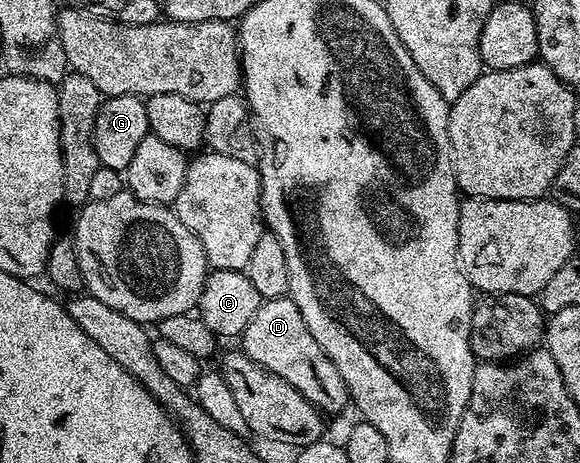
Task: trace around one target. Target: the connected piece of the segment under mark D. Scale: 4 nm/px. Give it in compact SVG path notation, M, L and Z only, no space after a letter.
M278 296L276 300L263 300L260 303L257 314L253 314L249 326L245 326L241 343L243 343L242 351L246 352L249 358L253 358L253 362L265 366L265 370L273 370L277 378L285 378L285 382L289 382L293 390L297 390L309 403L316 405L320 412L330 414L341 411L345 406L348 407L347 387L341 374L337 374L337 366L333 366L325 350L317 346L317 338L309 334L309 326L305 326L305 318L301 318L301 310L297 310L297 306L287 296Z

